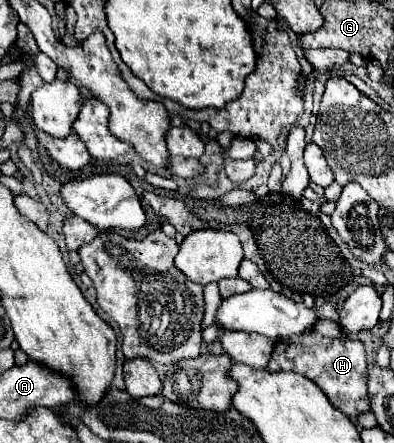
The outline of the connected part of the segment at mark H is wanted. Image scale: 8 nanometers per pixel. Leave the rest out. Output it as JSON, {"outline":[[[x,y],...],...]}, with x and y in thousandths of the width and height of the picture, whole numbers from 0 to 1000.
{"outline":[[[802,747],[716,761],[695,779],[695,797],[680,819],[680,837],[746,837],[797,860],[838,901],[838,910],[868,923],[883,941],[909,941],[939,923],[934,851],[929,851],[929,792],[904,765],[832,765]]]}

